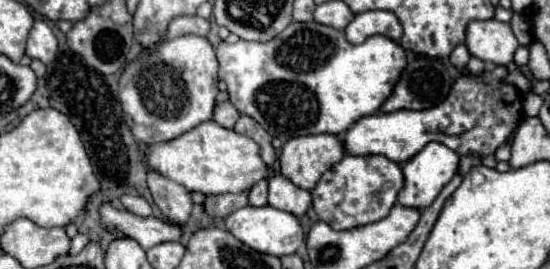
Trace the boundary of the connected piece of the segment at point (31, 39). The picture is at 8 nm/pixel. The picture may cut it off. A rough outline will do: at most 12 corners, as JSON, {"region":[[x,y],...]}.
{"region":[[35,21],[27,55],[45,65],[55,59],[57,39],[45,21]]}

